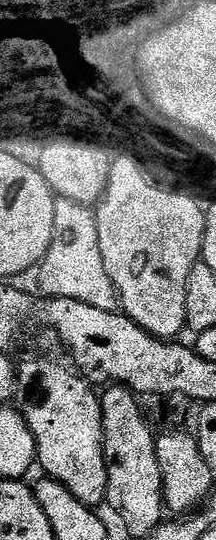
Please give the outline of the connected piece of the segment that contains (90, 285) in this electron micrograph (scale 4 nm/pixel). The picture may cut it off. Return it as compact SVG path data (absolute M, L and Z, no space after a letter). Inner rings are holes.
M60 202L56 205L54 214L54 234L48 247L48 253L44 255L39 265L40 288L45 297L53 300L77 300L86 306L94 306L98 310L115 312L118 308L116 287L110 282L110 274L106 274L102 262L102 250L98 246L98 226L96 225L96 213L91 207L83 204L69 204Z

